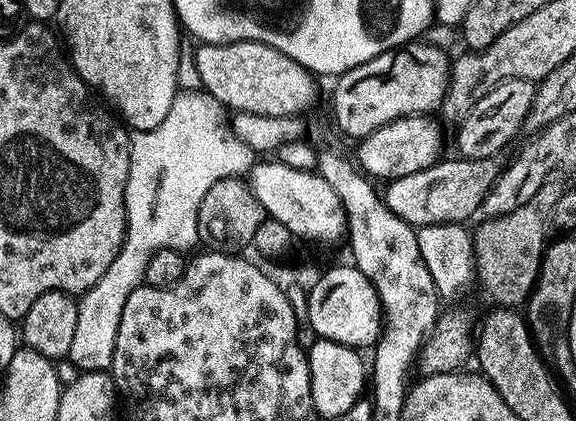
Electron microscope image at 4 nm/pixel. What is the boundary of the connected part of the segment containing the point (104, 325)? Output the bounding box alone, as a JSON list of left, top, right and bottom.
[67,91,257,370]

